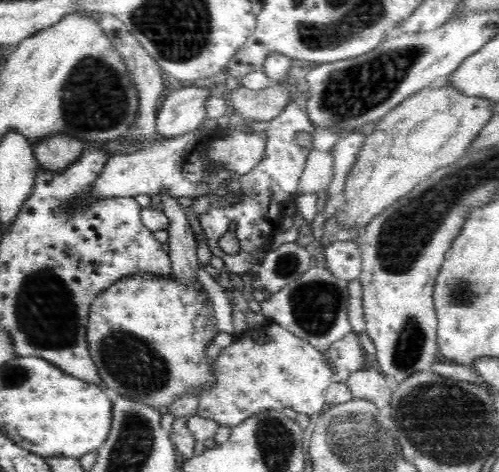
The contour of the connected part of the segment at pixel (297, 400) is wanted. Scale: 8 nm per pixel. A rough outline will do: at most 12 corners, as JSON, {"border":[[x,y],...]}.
{"border":[[275,324],[215,359],[196,413],[225,427],[269,408],[314,418],[367,367],[355,331],[325,351]]}

